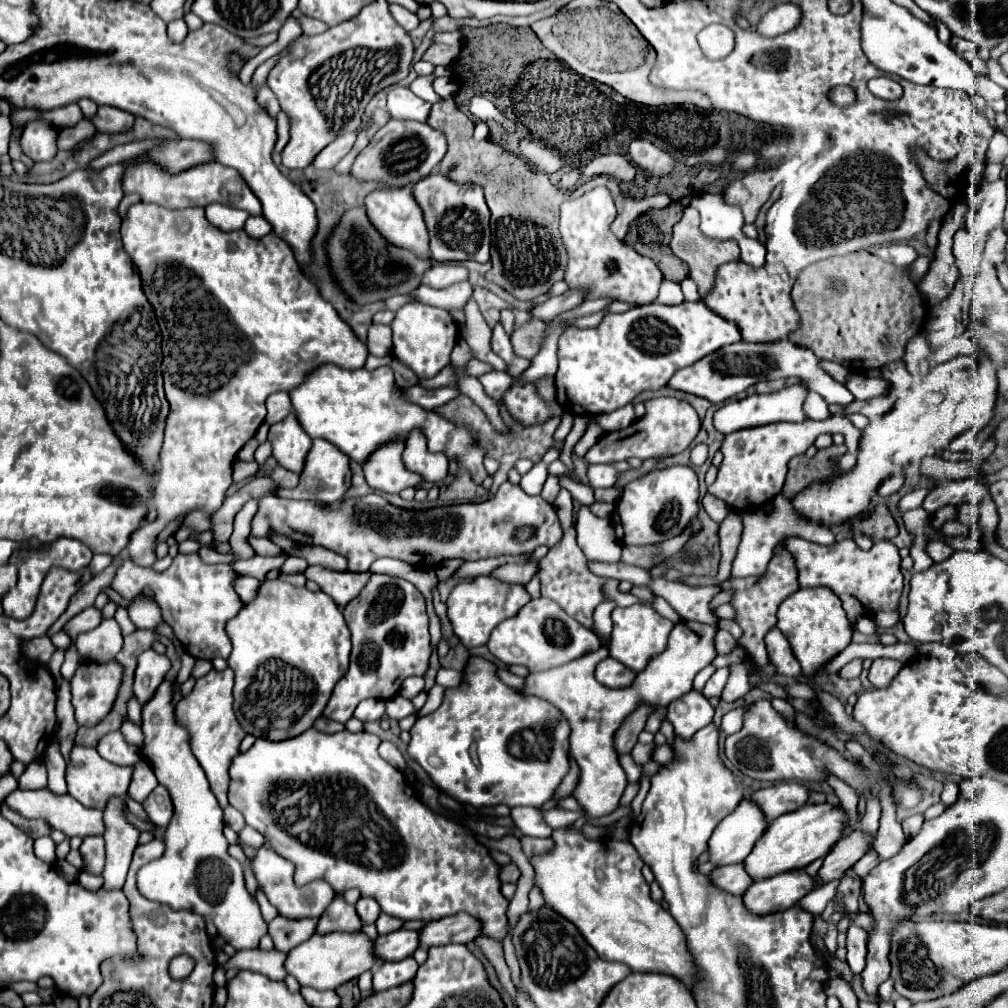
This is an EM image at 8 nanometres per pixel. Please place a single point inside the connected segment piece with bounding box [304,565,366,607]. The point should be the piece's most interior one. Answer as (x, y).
(342, 586)

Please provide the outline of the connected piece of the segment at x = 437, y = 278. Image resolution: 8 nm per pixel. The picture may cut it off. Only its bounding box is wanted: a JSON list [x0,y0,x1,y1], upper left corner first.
[422,263,468,287]

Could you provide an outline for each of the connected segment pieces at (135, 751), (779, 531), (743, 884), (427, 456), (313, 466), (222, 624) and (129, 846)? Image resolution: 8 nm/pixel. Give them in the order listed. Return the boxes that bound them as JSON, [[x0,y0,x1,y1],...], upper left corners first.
[[96,731,140,765],[730,497,835,577],[710,863,754,895],[402,431,448,483],[277,439,352,505],[110,555,242,659],[104,797,138,889]]

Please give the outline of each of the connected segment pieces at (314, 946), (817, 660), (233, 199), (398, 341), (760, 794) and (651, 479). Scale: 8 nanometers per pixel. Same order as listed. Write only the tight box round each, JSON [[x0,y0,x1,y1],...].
[[286,931,376,989],[776,587,852,679],[124,163,260,215],[390,303,459,377],[752,783,808,821],[612,467,698,545]]

